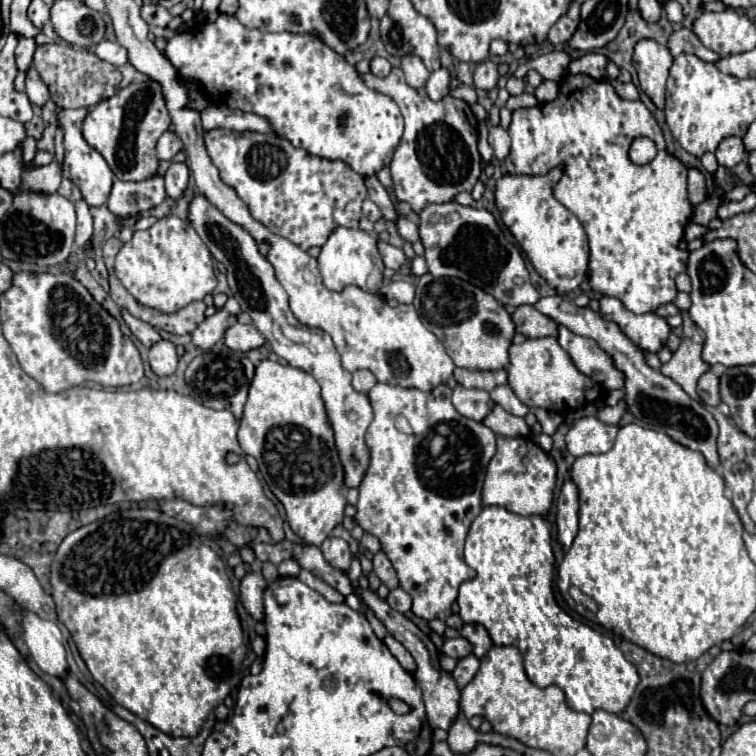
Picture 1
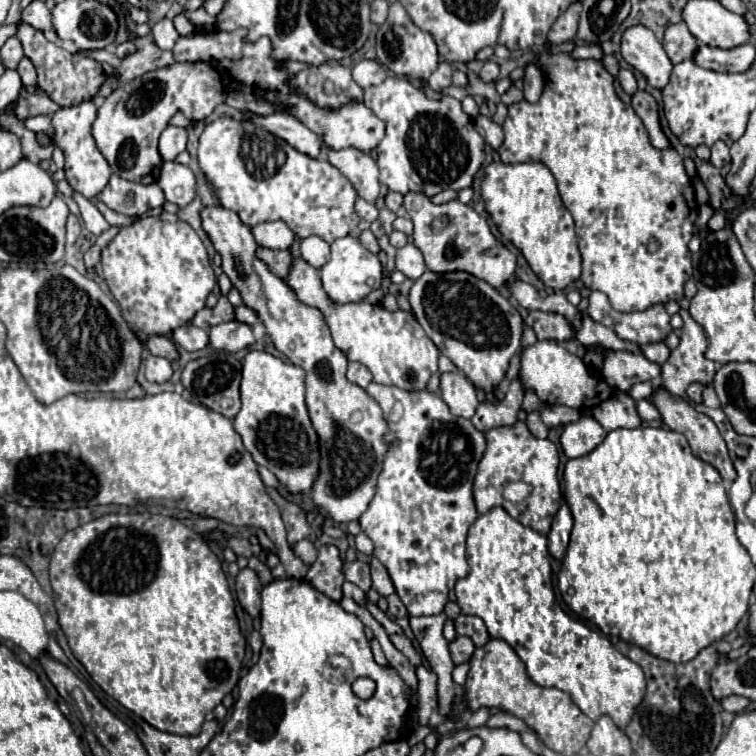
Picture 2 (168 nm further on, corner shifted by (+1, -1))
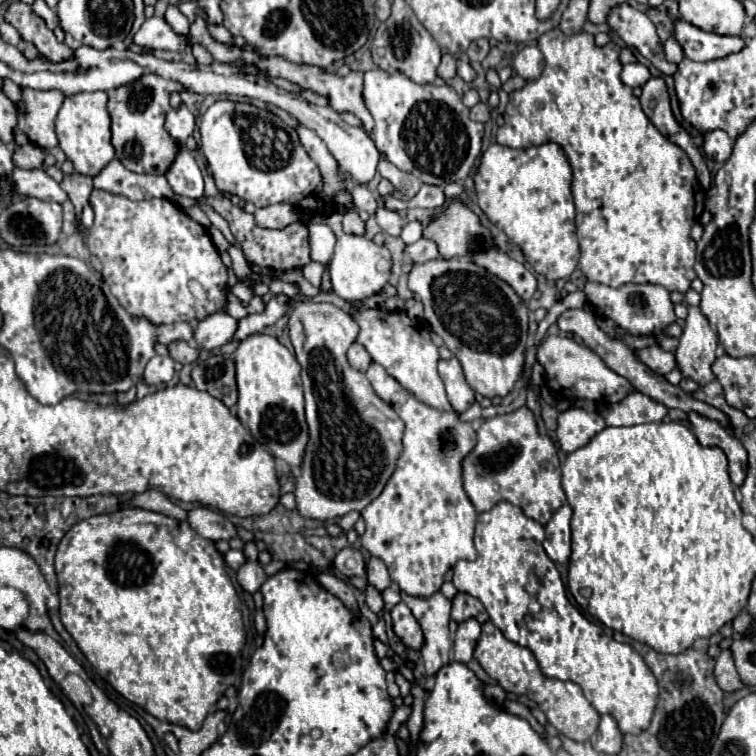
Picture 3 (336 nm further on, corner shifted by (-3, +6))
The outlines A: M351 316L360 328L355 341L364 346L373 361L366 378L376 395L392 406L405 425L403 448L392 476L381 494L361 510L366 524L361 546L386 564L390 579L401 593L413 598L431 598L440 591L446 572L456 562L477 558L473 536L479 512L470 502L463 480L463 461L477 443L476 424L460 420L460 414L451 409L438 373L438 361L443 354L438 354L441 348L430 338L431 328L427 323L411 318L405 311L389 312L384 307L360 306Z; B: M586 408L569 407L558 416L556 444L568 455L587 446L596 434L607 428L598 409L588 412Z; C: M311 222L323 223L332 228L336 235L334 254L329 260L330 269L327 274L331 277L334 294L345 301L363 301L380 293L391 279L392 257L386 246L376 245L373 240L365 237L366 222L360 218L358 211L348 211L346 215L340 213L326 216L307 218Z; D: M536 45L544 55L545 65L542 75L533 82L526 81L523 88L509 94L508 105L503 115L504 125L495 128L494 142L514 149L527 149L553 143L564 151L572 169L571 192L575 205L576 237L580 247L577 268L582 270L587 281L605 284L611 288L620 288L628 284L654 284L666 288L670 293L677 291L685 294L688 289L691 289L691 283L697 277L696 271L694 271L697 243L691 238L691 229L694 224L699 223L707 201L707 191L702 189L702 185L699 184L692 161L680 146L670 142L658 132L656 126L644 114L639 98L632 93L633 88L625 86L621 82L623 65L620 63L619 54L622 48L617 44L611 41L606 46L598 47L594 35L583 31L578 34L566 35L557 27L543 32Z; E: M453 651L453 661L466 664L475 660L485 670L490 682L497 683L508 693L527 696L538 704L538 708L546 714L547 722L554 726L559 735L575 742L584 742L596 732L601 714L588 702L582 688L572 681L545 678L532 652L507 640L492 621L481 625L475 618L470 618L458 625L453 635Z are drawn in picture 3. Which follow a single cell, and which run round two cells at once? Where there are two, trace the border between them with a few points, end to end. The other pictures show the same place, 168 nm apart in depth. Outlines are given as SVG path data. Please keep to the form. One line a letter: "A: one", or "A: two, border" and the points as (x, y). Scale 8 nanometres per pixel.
A: two, border (373, 363), (379, 363), (404, 388), (425, 403), (437, 409), (450, 409)
B: one
C: two, border (343, 215), (341, 220), (342, 228), (347, 233), (364, 236)
D: one
E: two, border (481, 625), (480, 634), (472, 653), (474, 659)

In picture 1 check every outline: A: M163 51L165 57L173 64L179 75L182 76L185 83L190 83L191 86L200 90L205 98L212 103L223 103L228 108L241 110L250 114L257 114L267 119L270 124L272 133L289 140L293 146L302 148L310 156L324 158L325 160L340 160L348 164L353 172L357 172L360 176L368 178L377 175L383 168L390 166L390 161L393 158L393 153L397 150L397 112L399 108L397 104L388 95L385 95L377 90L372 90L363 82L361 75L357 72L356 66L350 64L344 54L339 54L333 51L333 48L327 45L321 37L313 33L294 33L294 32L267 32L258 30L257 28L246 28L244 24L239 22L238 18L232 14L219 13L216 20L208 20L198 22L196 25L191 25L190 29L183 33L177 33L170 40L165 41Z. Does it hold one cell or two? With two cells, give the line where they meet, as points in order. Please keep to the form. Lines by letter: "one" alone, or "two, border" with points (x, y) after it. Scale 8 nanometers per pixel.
A: one

